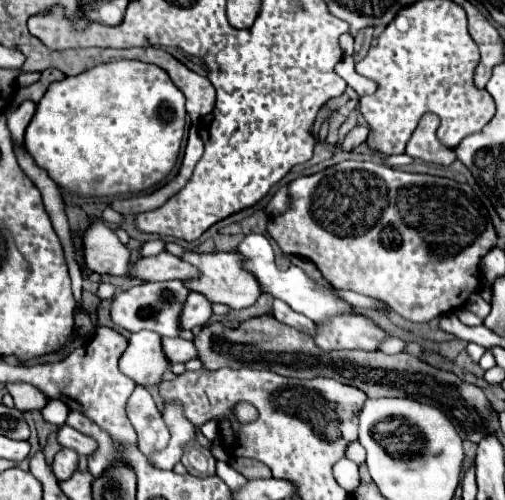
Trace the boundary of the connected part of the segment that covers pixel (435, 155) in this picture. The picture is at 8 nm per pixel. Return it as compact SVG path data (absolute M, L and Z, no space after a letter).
M425 113L418 124L405 147L405 153L427 163L451 165L455 161L455 151L441 145L435 135L439 127L439 117L433 113Z

